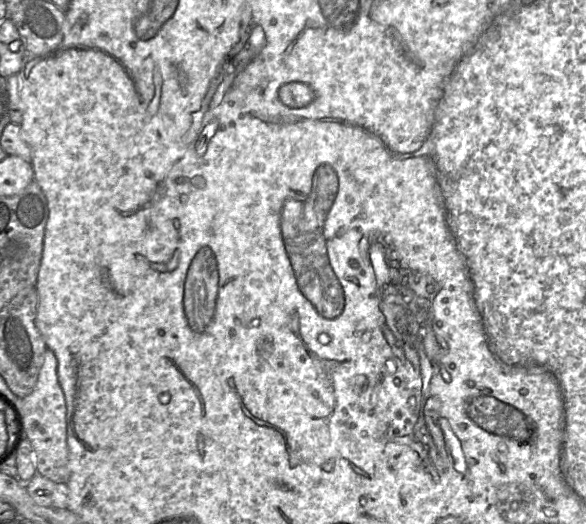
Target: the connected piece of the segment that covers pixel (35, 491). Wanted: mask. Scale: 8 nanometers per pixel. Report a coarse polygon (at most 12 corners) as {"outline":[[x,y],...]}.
{"outline":[[36,473],[25,487],[36,504],[67,508],[67,484]]}

